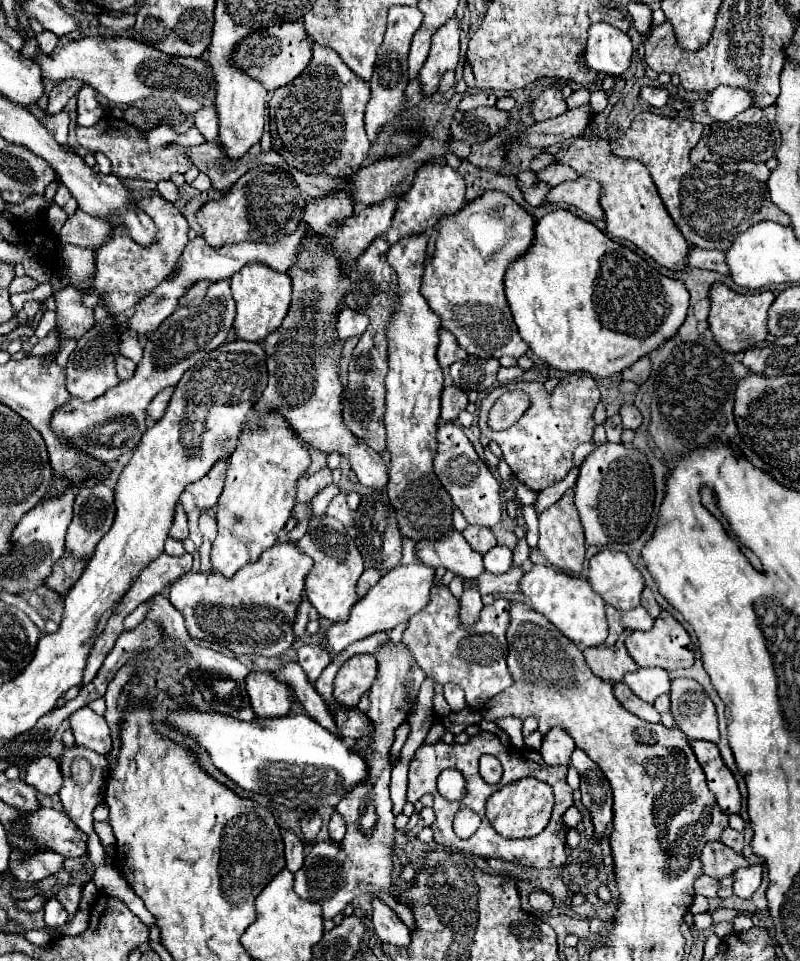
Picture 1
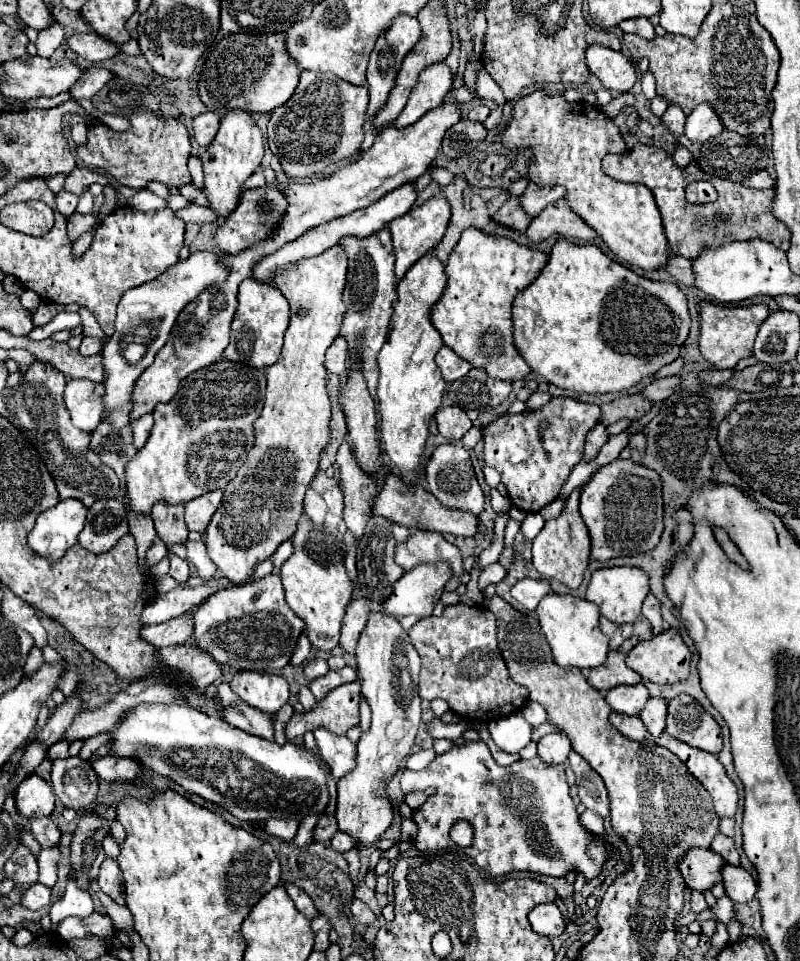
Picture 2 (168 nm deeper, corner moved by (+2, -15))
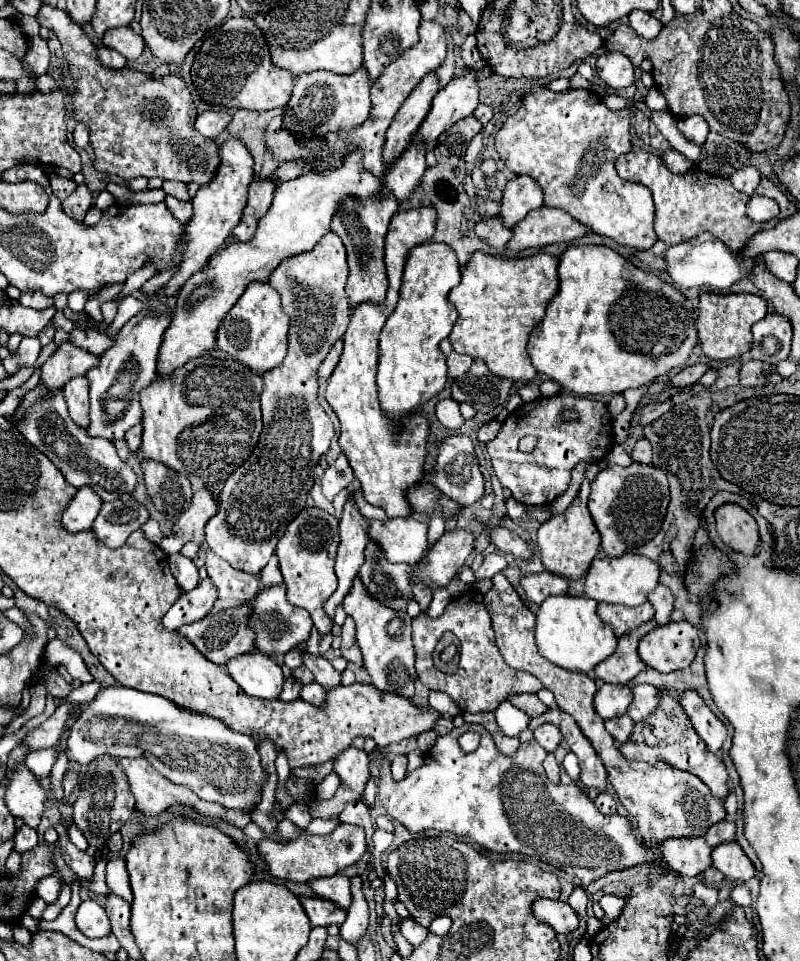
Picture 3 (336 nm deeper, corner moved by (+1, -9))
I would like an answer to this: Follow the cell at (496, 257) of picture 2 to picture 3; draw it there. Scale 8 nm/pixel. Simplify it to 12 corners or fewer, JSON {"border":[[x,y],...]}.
{"border":[[474,253],[448,295],[456,353],[534,379],[558,259]]}

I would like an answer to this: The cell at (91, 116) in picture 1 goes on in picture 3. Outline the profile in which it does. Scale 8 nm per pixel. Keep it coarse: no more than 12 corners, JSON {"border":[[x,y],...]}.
{"border":[[76,125],[74,145],[84,149],[88,145],[86,125]]}

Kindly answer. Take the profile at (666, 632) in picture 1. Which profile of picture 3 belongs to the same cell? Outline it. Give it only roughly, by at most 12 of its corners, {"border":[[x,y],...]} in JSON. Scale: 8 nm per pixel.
{"border":[[688,621],[644,635],[638,653],[670,673],[690,667],[700,637]]}

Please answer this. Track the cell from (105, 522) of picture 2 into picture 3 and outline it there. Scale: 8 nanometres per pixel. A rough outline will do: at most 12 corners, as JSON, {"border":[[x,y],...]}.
{"border":[[130,501],[104,503],[94,521],[96,539],[110,549],[150,519]]}

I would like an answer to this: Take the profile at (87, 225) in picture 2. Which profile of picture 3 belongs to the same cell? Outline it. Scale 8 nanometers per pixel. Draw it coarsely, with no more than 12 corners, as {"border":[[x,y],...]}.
{"border":[[86,185],[62,201],[62,209],[74,221],[82,221],[92,205]]}

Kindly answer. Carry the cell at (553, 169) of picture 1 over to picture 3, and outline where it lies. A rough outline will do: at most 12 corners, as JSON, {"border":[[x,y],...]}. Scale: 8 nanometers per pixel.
{"border":[[530,177],[508,181],[500,221],[520,223],[542,205],[542,189]]}

